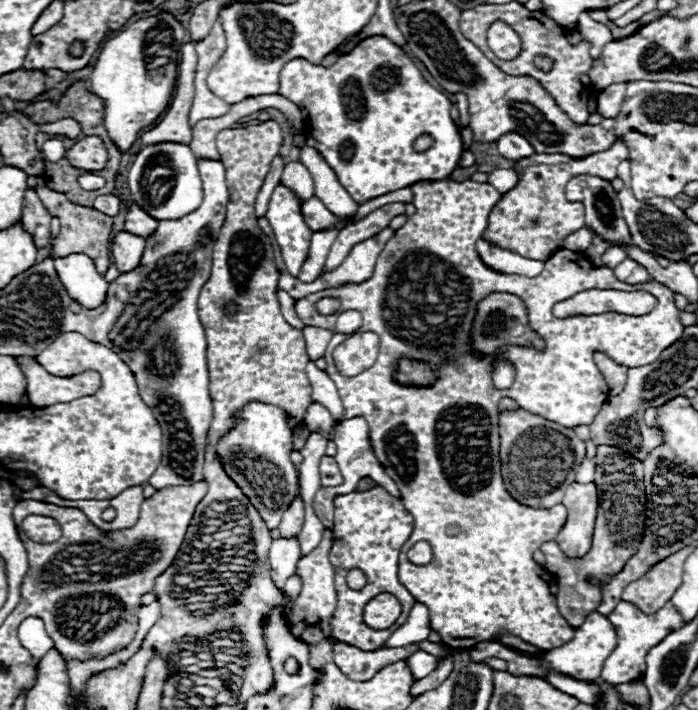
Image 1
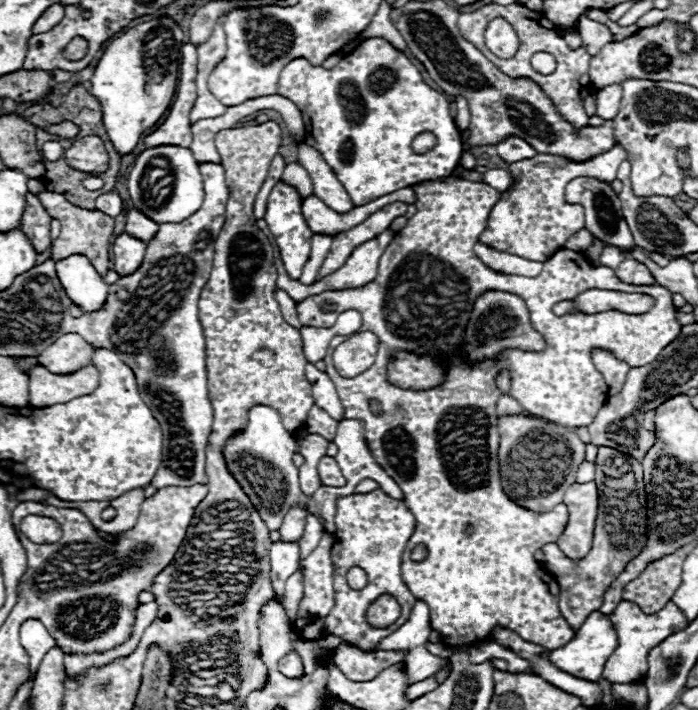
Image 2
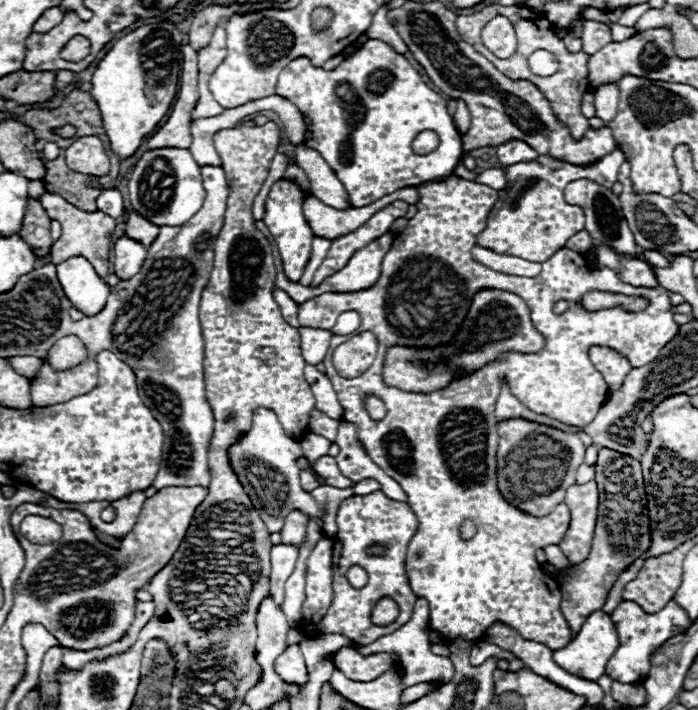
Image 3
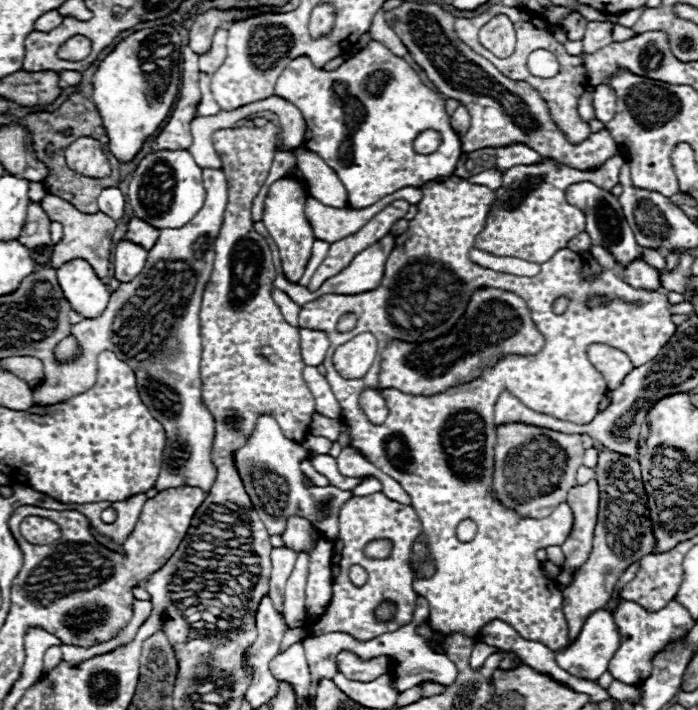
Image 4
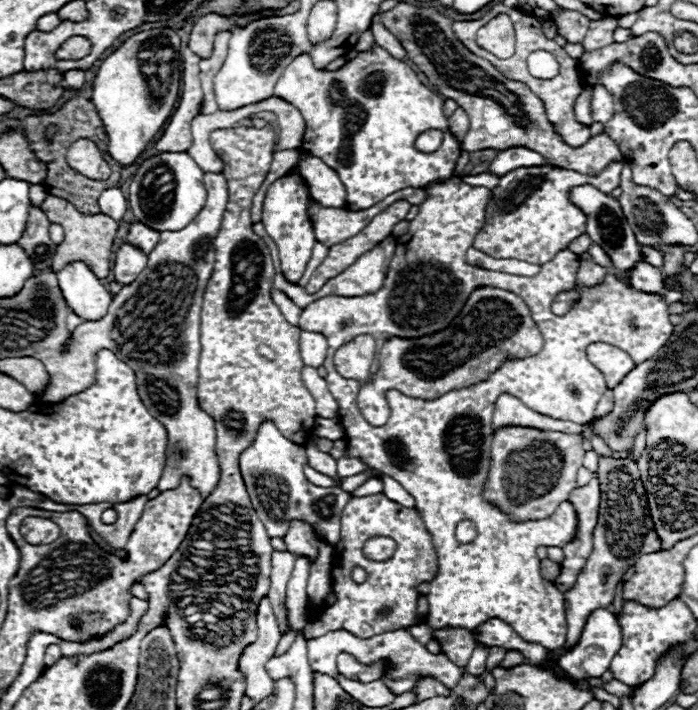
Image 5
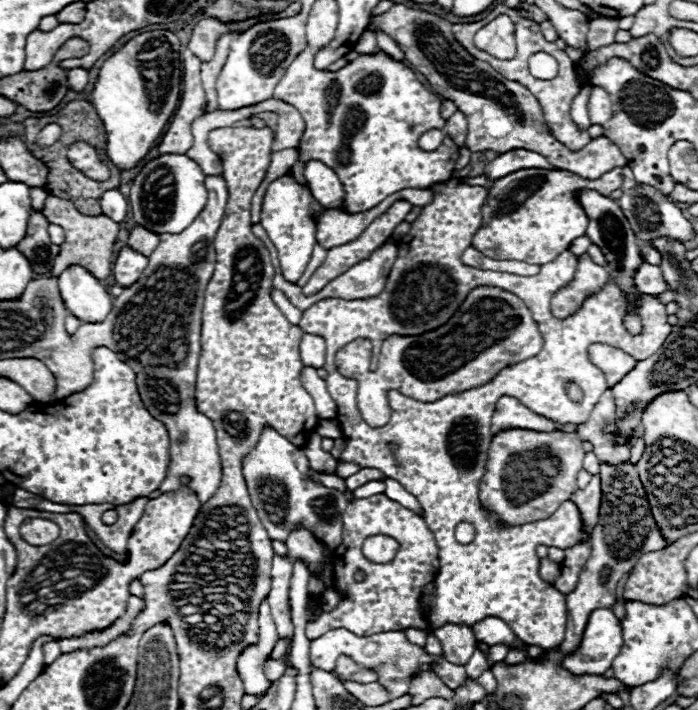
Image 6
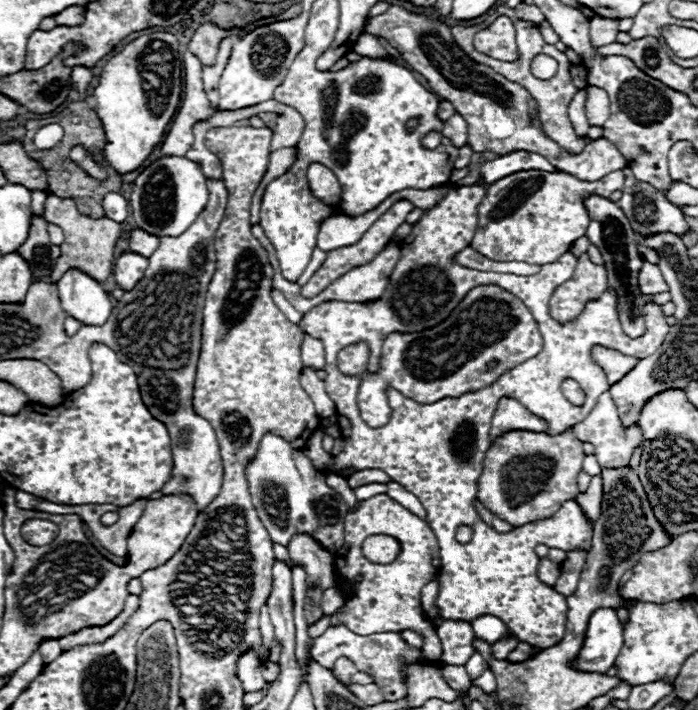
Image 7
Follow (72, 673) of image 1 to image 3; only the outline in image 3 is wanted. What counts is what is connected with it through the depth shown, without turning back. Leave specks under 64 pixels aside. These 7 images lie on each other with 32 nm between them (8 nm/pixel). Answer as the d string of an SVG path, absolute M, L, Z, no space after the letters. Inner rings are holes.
M108 646L104 648L94 648L94 650L74 650L74 648L62 648L64 652L64 662L70 670L78 670L82 664L94 660L94 658L104 658L108 652Z

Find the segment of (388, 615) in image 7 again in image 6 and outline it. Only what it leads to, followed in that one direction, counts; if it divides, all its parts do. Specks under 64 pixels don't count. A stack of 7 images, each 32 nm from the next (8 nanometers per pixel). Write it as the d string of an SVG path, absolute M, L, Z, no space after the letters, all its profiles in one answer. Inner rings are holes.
M376 494L370 498L354 500L346 506L342 514L342 540L344 542L334 550L336 554L332 554L332 570L336 574L336 590L342 596L342 604L334 608L334 612L324 612L318 620L310 622L306 626L306 636L314 640L330 628L348 628L358 636L420 628L428 632L424 650L430 656L440 656L442 646L434 632L430 632L430 624L420 610L422 586L432 582L438 574L438 546L426 522L418 514L390 500L386 494ZM378 534L392 536L400 544L396 558L388 564L374 564L362 554L362 542L368 536ZM358 570L364 572L362 582L354 580Z

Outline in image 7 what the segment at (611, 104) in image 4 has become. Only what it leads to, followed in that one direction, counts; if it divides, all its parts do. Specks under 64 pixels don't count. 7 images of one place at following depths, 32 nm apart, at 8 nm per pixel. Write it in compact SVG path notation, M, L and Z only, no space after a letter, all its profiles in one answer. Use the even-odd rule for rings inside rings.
M586 84L586 104L584 104L584 112L588 118L590 126L604 126L604 122L610 118L610 98L606 94L606 90L598 88L598 86L590 86Z

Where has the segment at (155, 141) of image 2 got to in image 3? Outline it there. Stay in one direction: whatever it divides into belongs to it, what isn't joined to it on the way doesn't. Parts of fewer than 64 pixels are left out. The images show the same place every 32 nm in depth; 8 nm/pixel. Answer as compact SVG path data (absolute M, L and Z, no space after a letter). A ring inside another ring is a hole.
M190 44L182 46L180 52L184 60L178 98L172 104L166 124L148 138L150 148L189 148L191 145L192 110L198 102L198 54L190 48Z

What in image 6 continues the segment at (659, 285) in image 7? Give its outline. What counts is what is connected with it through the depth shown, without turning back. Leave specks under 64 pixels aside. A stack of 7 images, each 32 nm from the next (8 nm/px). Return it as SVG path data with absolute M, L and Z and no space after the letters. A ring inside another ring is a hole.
M644 262L642 268L638 268L638 276L636 276L636 288L642 292L642 294L660 294L664 290L668 290L664 278L662 278L662 272L658 266L654 264L648 264Z

